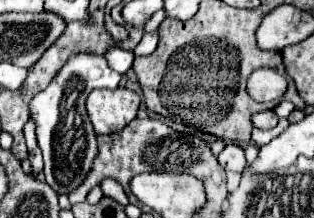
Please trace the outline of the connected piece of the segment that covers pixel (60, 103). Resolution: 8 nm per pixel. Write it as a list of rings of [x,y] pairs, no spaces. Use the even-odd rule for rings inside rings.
[[[81,52],[69,58],[69,62],[57,72],[57,78],[53,78],[53,82],[31,100],[29,110],[31,118],[37,122],[37,142],[45,160],[45,180],[57,194],[69,194],[75,190],[85,180],[91,162],[97,156],[95,132],[85,110],[89,92],[105,88],[105,84],[117,88],[115,84],[119,84],[119,80],[121,76],[109,68],[105,56]]]

